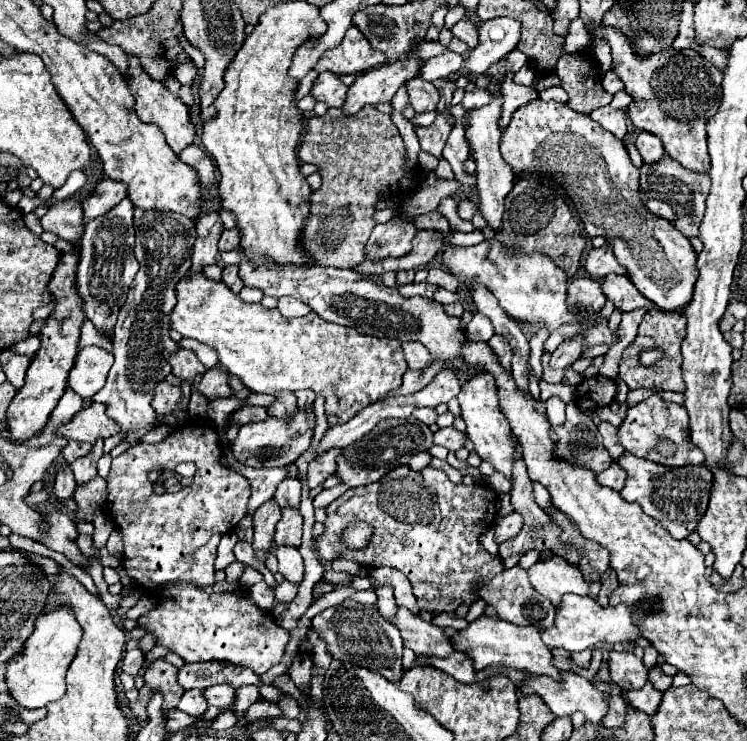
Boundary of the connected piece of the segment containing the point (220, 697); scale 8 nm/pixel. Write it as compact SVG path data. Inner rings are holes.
M212 685L212 687L204 689L204 697L206 697L208 705L228 709L228 705L234 701L234 689L230 685Z

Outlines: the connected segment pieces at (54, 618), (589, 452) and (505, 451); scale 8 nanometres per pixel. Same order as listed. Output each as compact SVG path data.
M60 605L50 613L42 613L36 619L36 629L28 637L22 655L16 661L10 661L6 671L6 685L10 695L18 701L20 707L36 709L46 707L50 701L58 701L66 693L64 675L76 657L78 645L82 641L82 629L72 613L72 607Z
M568 405L564 425L552 427L552 431L560 437L560 441L554 445L556 459L574 467L592 469L594 473L610 467L612 457L600 441L600 431L584 411Z
M474 371L466 379L466 383L462 383L462 389L458 393L458 403L462 409L462 419L466 423L468 439L474 443L474 451L484 461L490 461L496 471L510 477L514 463L514 443L510 439L510 425L498 407L498 389L496 383L492 381L492 375Z

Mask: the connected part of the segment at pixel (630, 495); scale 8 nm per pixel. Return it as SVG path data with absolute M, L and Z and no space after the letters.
M628 451L620 455L616 463L628 475L626 485L620 491L620 495L626 501L638 503L646 515L656 519L676 539L686 539L690 533L696 531L696 525L700 523L706 511L708 497L710 497L710 485L712 485L712 473L706 465L668 469L664 465L656 465L646 459L640 459Z

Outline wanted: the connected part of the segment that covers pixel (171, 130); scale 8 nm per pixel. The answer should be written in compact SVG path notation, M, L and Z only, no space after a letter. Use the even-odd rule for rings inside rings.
M128 55L130 57L130 75L132 75L132 81L130 81L130 91L132 91L132 97L136 99L136 113L140 117L140 121L144 123L154 123L160 127L160 131L164 133L166 137L166 143L172 147L174 153L180 155L180 151L186 147L186 145L192 145L194 143L194 137L196 137L196 131L194 131L194 123L190 121L190 107L184 105L178 97L174 97L164 83L160 81L154 81L148 77L148 73L144 73L144 69L140 69L140 61L136 61L134 55Z

